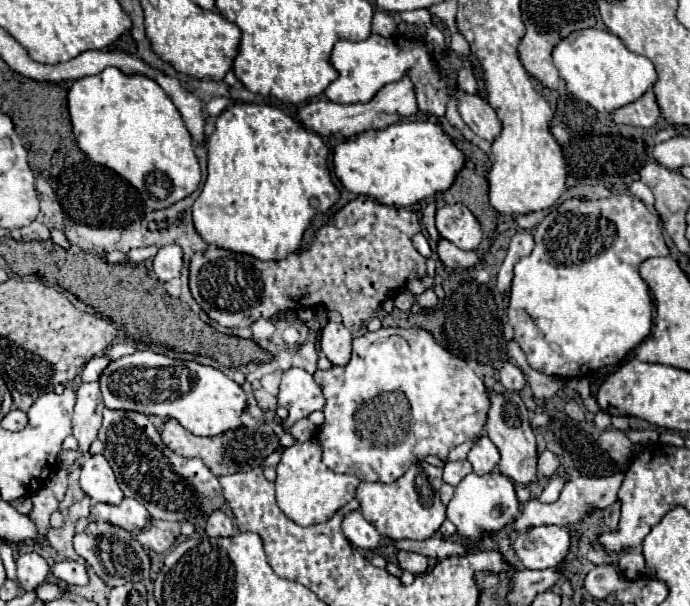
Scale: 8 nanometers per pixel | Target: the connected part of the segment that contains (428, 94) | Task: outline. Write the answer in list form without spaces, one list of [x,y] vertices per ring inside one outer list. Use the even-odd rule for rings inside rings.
[[[371,34],[363,42],[339,40],[333,48],[331,64],[339,70],[339,78],[327,86],[325,94],[335,104],[365,104],[375,96],[375,92],[379,92],[379,88],[383,88],[383,84],[397,82],[403,76],[411,76],[411,82],[415,84],[415,98],[417,98],[419,112],[443,116],[447,102],[455,92],[435,72],[427,46],[419,40],[409,40],[403,36],[383,38],[379,34]]]

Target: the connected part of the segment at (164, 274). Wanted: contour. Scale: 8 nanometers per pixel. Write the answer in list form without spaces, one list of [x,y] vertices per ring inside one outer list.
[[[175,244],[163,246],[153,260],[153,272],[161,282],[169,282],[173,278],[179,278],[181,268],[183,268],[183,252]]]

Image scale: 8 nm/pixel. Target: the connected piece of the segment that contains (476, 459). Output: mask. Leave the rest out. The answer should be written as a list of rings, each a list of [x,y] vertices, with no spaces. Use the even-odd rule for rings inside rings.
[[[481,436],[475,442],[475,446],[471,448],[467,460],[473,466],[473,472],[483,476],[483,474],[493,472],[493,468],[497,466],[497,462],[499,462],[499,450],[495,448],[495,444],[487,436]]]

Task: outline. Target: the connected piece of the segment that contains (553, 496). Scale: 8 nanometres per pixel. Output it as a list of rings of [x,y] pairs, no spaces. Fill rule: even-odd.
[[[557,475],[551,478],[548,485],[543,489],[539,500],[541,502],[554,502],[558,499],[561,490],[563,489],[566,481],[563,477]]]

